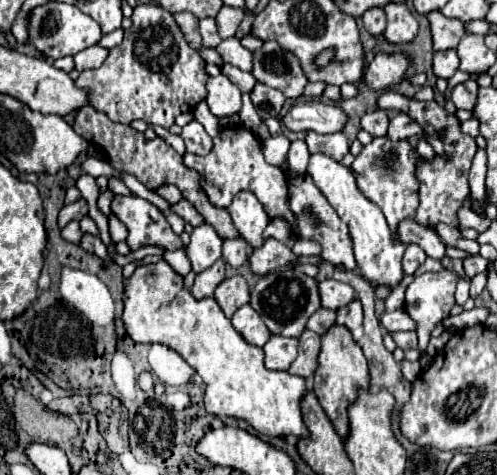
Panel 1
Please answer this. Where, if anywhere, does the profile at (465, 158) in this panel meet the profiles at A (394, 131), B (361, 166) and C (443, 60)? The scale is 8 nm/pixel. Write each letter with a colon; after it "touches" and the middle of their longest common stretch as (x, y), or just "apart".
A: touches (412, 119)
B: touches (418, 186)
C: apart

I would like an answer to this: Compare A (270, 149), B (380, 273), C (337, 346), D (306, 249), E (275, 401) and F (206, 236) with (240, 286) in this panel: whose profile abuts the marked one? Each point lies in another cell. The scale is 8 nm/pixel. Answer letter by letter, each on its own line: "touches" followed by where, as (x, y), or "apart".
A: apart
B: apart
C: apart
D: apart
E: touches (220, 307)
F: apart

